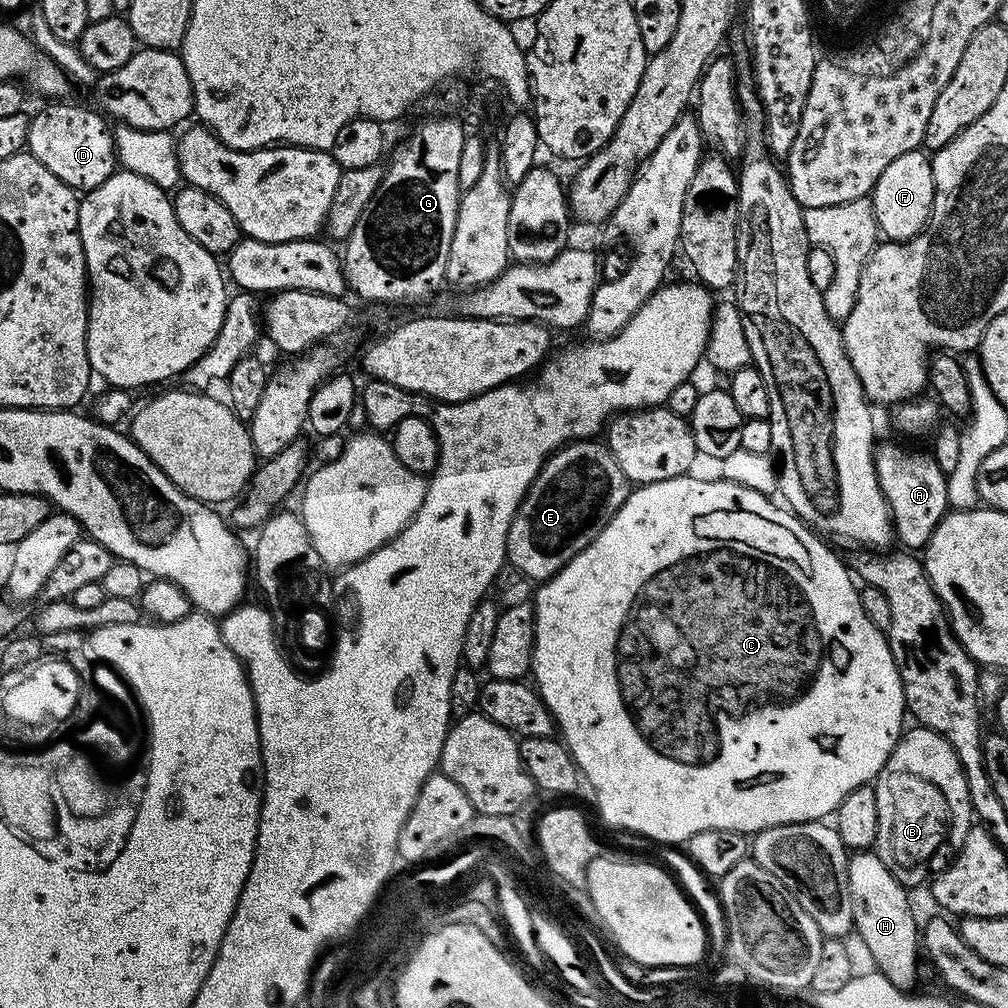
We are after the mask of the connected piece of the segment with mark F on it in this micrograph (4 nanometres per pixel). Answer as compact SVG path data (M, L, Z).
M917 150L902 154L902 158L894 158L894 162L882 170L882 178L878 178L870 197L876 226L883 239L888 242L903 242L912 240L919 232L925 231L932 214L935 189L932 162L923 151Z

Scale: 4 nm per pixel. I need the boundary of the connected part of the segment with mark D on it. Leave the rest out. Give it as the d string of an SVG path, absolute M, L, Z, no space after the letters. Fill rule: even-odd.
M68 102L49 103L52 104L49 108L32 116L27 151L38 158L38 162L42 162L54 178L62 178L66 186L83 194L91 188L102 186L102 182L117 171L116 142L109 121L99 111L91 112L80 104L64 103Z

